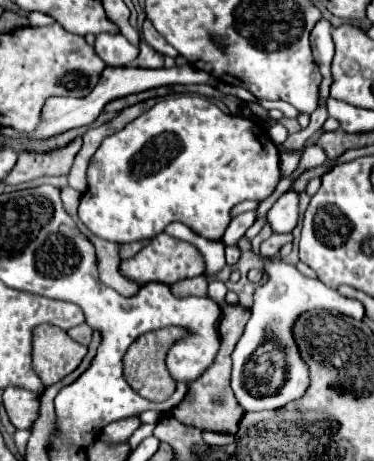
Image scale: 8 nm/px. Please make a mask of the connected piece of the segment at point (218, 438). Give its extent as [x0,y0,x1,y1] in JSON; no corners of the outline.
[203,431,233,445]

